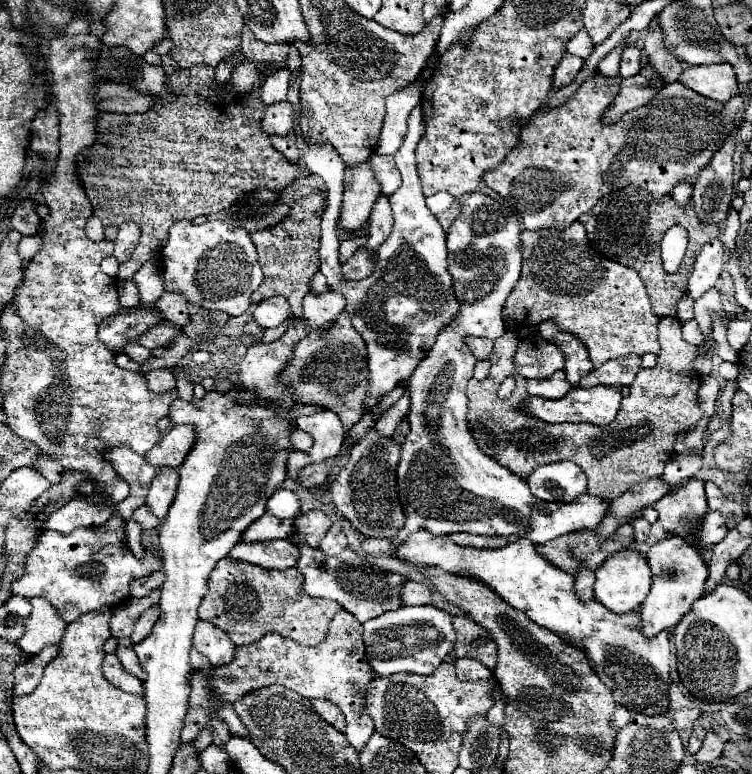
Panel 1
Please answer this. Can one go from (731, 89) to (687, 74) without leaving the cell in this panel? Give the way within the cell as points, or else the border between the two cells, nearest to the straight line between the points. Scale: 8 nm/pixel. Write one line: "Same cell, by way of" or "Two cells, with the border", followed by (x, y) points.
Same cell, by way of (711, 76)

